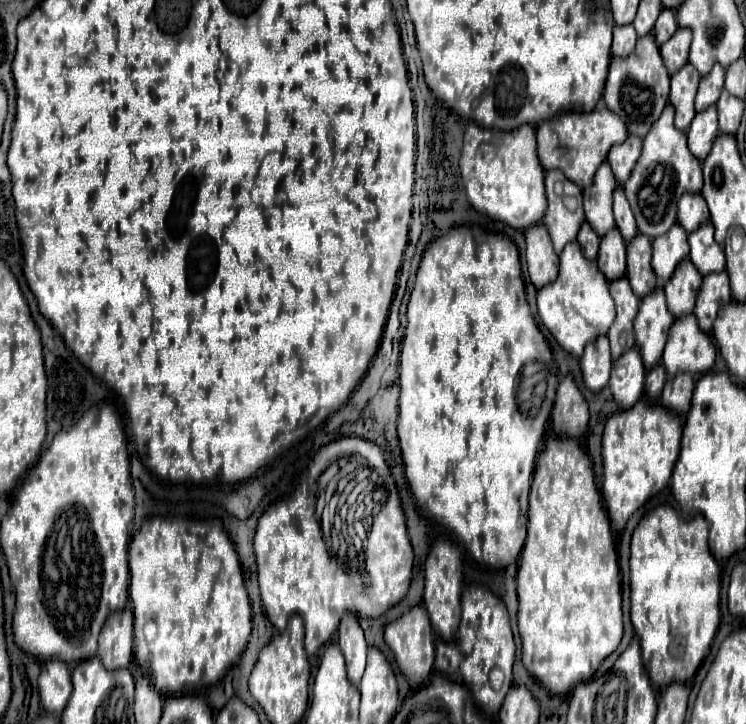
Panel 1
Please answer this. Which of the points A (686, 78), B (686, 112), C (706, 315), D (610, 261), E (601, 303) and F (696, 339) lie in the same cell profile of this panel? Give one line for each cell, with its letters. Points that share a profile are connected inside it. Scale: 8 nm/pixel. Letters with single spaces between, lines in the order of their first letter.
A B
C
D
E
F

